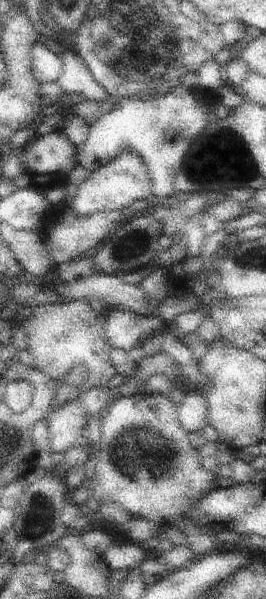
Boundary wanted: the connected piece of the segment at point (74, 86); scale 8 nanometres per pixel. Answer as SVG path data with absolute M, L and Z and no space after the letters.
M64 50L60 54L60 58L64 64L64 70L62 70L60 78L56 80L56 84L66 94L80 94L84 100L94 100L94 102L112 100L112 96L100 84L96 84L96 80L92 78L90 70L86 68L86 64L82 62L82 58L78 54Z

